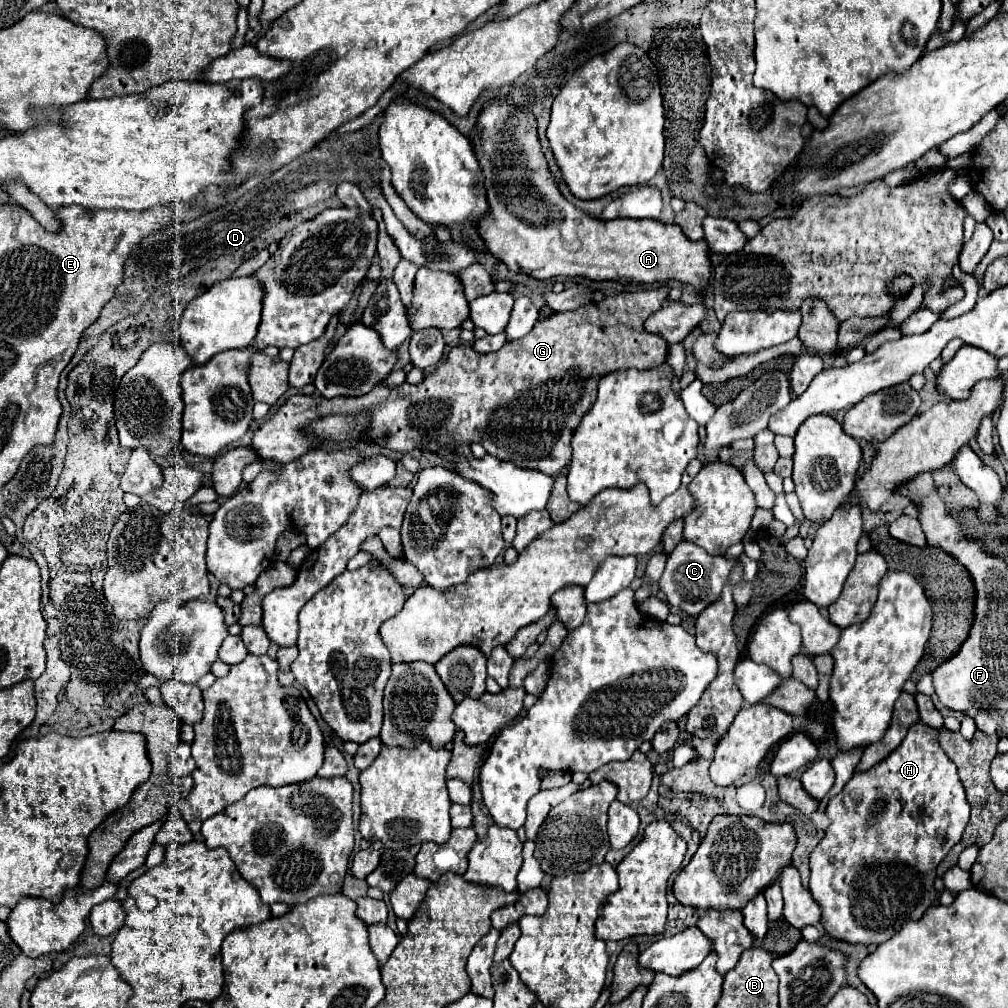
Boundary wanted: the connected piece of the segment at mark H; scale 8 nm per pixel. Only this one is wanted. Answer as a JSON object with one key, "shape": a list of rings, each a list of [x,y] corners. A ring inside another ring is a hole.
{"shape":[[[917,722],[881,764],[873,766],[869,772],[855,772],[845,788],[829,800],[825,814],[831,826],[811,854],[809,882],[809,892],[821,908],[823,932],[849,944],[877,946],[897,934],[903,924],[919,920],[937,900],[937,890],[931,888],[937,878],[935,870],[961,840],[969,822],[969,804],[957,766],[939,744],[939,730]]]}

